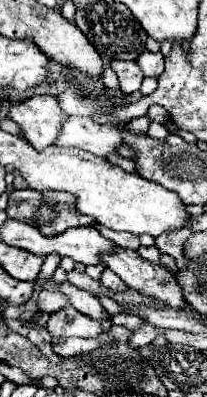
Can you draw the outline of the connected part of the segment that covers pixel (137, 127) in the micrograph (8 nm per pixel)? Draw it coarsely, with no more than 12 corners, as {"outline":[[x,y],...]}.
{"outline":[[147,115],[132,120],[126,128],[146,134],[151,121]]}

